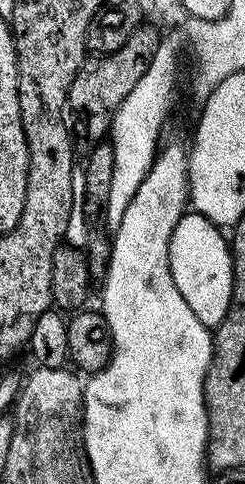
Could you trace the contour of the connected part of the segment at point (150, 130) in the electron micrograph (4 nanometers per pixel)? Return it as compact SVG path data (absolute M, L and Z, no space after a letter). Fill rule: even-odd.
M165 41L157 48L145 78L139 81L139 85L135 85L121 108L113 114L111 142L115 153L115 177L111 177L109 204L103 212L104 218L109 218L110 228L115 229L119 221L123 221L123 213L131 197L135 197L135 189L139 189L151 169L153 160L157 158L159 144L162 142L161 126L164 125L165 118L169 115L169 106L173 103L173 82L176 79L177 51L169 41Z

